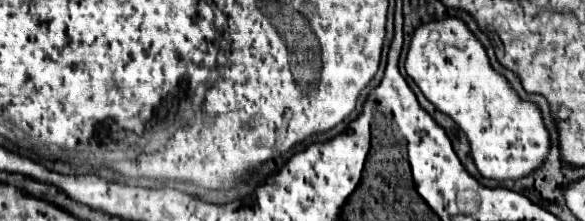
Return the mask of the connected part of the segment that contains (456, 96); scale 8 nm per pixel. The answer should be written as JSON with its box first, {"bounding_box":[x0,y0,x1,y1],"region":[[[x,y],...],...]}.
{"bounding_box":[405,16,551,180],"region":[[[451,16],[417,26],[405,70],[425,98],[465,132],[483,178],[519,180],[541,170],[551,150],[551,138],[539,106],[519,98],[509,80],[491,68],[485,46],[461,18]]]}

